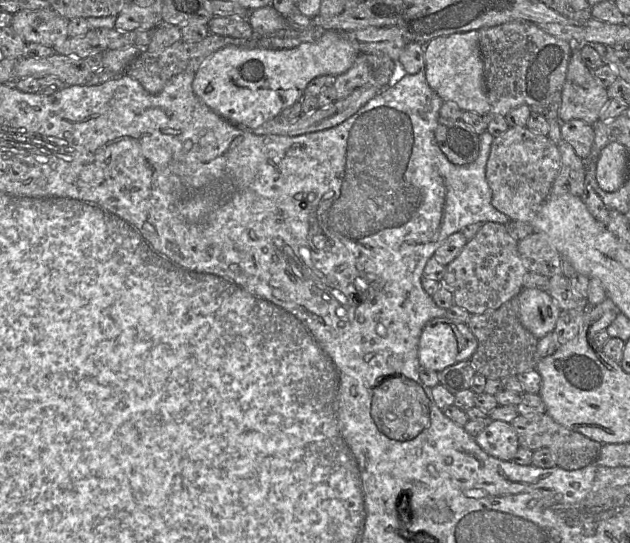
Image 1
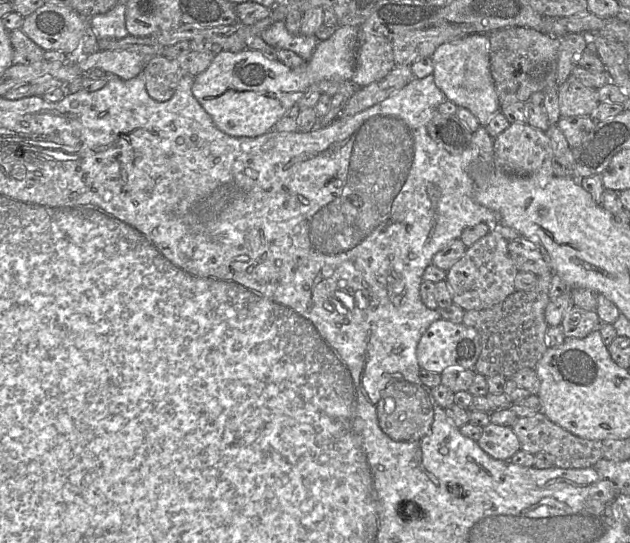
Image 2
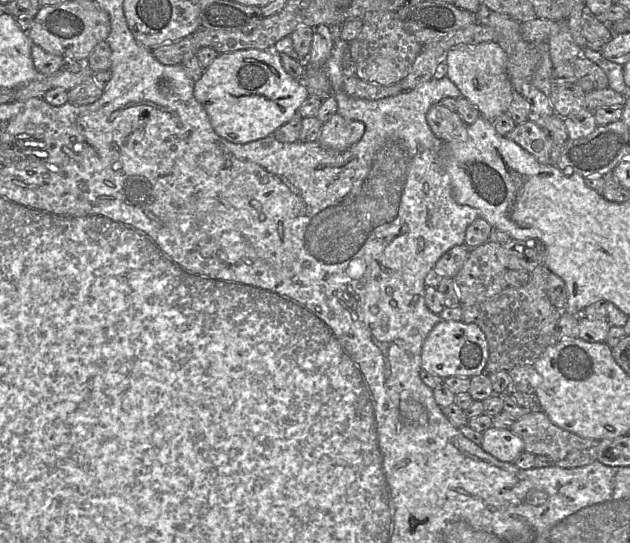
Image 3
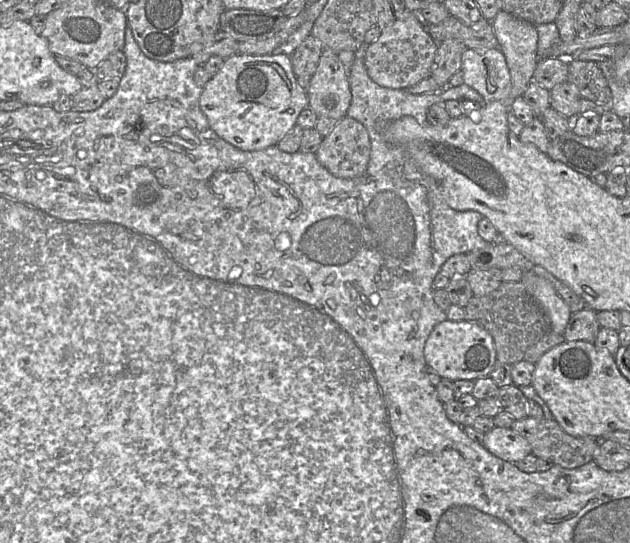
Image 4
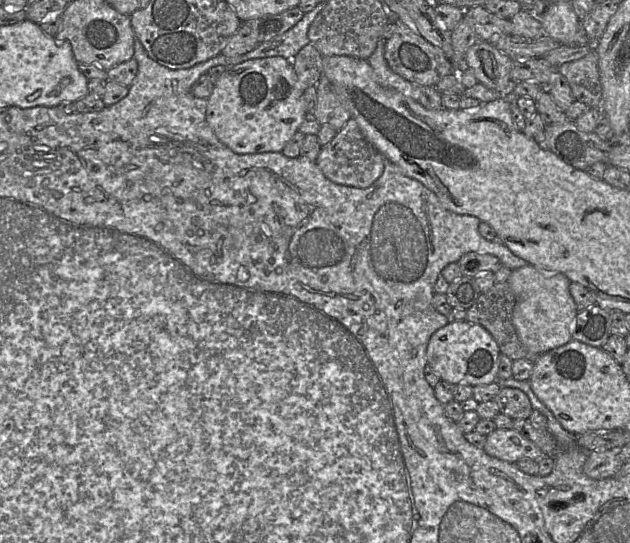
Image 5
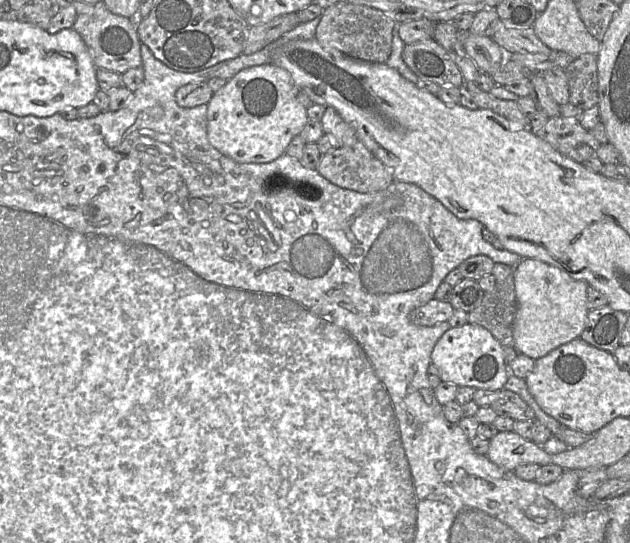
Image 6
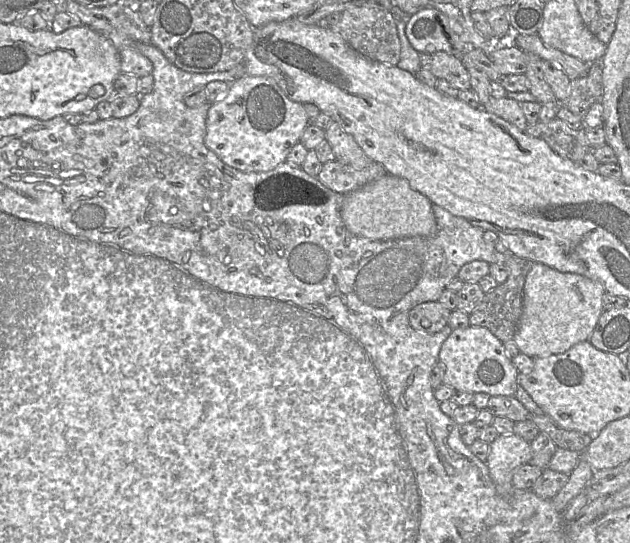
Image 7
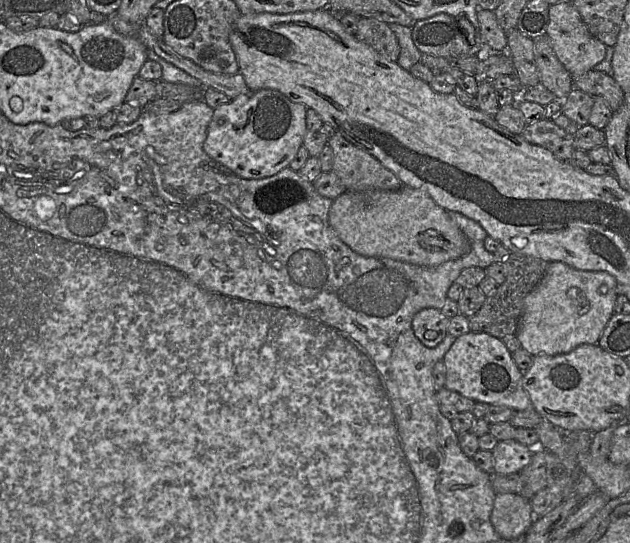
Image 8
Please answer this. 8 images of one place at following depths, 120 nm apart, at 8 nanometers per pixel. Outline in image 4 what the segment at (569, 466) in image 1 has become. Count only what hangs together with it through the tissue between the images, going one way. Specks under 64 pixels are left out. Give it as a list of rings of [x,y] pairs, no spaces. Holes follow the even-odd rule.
[[[527,416],[514,420],[511,429],[523,436],[531,447],[531,454],[537,458],[550,460],[554,466],[566,469],[581,467],[593,461],[601,439],[592,437],[574,437],[567,434],[555,419],[533,418]]]

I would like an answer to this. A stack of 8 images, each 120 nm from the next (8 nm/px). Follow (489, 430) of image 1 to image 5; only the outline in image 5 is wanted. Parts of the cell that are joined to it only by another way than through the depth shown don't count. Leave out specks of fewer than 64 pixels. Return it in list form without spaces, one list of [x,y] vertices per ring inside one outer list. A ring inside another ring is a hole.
[[[495,429],[486,436],[483,449],[489,456],[509,463],[517,463],[522,459],[541,460],[550,457],[514,429]]]

